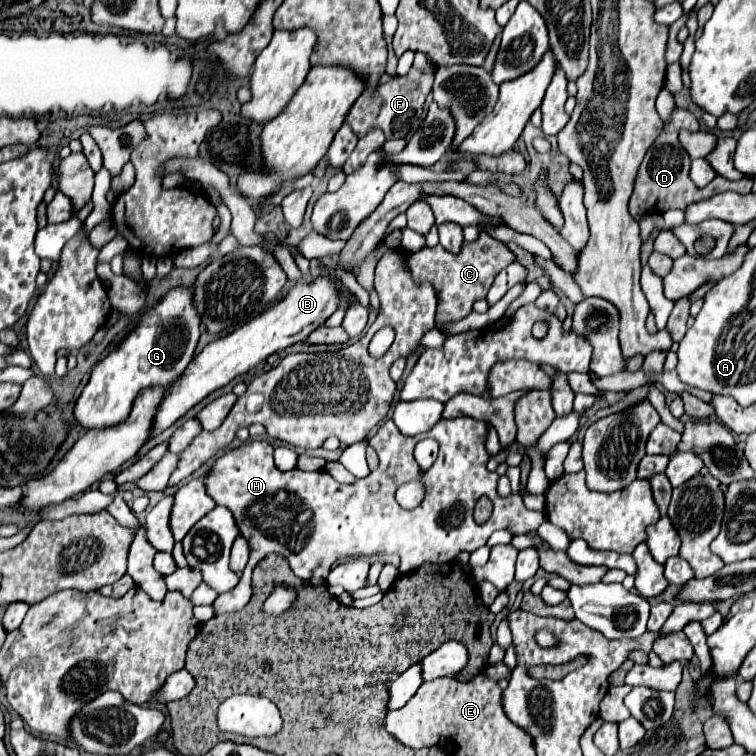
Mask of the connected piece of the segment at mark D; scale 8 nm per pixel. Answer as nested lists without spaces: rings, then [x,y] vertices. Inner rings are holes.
[[[672,130],[672,144],[670,144],[670,140],[662,140],[662,136],[664,134],[658,136],[660,148],[656,148],[656,142],[654,142],[650,146],[650,150],[646,152],[642,164],[640,164],[640,170],[638,170],[638,176],[636,176],[636,182],[634,182],[634,194],[630,198],[630,214],[632,216],[642,214],[642,212],[660,212],[662,214],[670,208],[686,210],[690,204],[706,200],[706,198],[716,196],[716,194],[726,192],[726,190],[732,190],[732,192],[738,192],[738,194],[750,194],[752,178],[742,178],[738,182],[732,182],[732,180],[726,180],[722,176],[716,176],[708,186],[696,188],[694,182],[688,176],[690,156],[686,154],[686,150],[682,150],[682,146],[678,142],[678,130],[676,132]]]

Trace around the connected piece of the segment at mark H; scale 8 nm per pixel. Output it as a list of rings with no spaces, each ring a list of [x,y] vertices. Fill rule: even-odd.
[[[460,416],[454,420],[440,420],[426,434],[412,436],[412,438],[402,436],[398,432],[398,428],[394,426],[394,422],[386,420],[369,440],[369,445],[374,447],[378,458],[380,458],[378,468],[374,472],[370,472],[368,478],[356,480],[356,484],[352,484],[352,486],[336,482],[326,470],[304,472],[304,470],[294,468],[290,472],[280,472],[272,460],[274,448],[266,440],[248,440],[242,446],[222,454],[214,462],[214,466],[210,468],[208,476],[204,478],[206,494],[216,504],[226,506],[232,512],[234,522],[240,530],[240,536],[244,536],[250,542],[250,560],[240,576],[240,584],[234,590],[224,592],[216,598],[216,602],[214,602],[216,614],[238,612],[238,610],[242,610],[242,606],[246,606],[250,602],[253,593],[252,570],[254,570],[256,562],[262,560],[264,556],[268,556],[270,552],[282,554],[298,578],[302,578],[302,580],[312,580],[312,578],[326,580],[330,566],[336,560],[346,558],[346,556],[350,558],[350,556],[372,556],[372,554],[398,554],[402,558],[398,570],[410,572],[414,566],[422,566],[422,562],[438,562],[440,564],[440,562],[454,560],[454,556],[458,556],[460,552],[474,552],[476,548],[484,546],[486,540],[490,538],[490,534],[496,530],[508,530],[508,532],[512,532],[512,536],[528,534],[528,532],[536,530],[546,520],[544,512],[528,510],[522,504],[522,498],[518,498],[514,494],[508,498],[502,498],[496,492],[498,474],[486,470],[488,452],[484,446],[484,434],[486,434],[486,424],[478,422],[474,418],[466,418],[466,416]],[[422,438],[434,438],[440,444],[440,454],[438,454],[436,462],[432,464],[432,468],[424,474],[424,484],[426,484],[424,502],[416,510],[404,510],[394,500],[394,492],[400,484],[418,478],[418,464],[416,464],[412,452],[414,452],[414,446]],[[480,496],[488,496],[494,504],[494,512],[486,524],[476,524],[472,518],[474,504]]]

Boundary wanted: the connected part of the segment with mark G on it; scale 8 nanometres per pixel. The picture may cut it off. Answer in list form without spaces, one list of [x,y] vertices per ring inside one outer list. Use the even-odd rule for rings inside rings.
[[[172,288],[158,306],[144,312],[138,326],[92,370],[90,382],[76,402],[76,422],[86,428],[108,428],[124,418],[132,410],[132,402],[138,392],[154,384],[174,382],[194,358],[194,350],[200,338],[200,312],[194,306],[194,294],[190,288]]]

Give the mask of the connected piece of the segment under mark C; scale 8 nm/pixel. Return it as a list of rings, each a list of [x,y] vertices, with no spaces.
[[[486,232],[480,234],[480,238],[476,242],[464,242],[462,246],[462,252],[458,256],[446,252],[442,246],[436,246],[436,248],[424,248],[420,252],[414,252],[406,258],[404,256],[404,266],[412,272],[412,278],[418,280],[418,282],[430,282],[438,292],[440,292],[440,302],[438,302],[438,310],[436,310],[436,322],[454,322],[454,320],[462,320],[464,316],[468,316],[472,312],[472,304],[478,300],[478,298],[486,298],[496,274],[514,262],[514,254],[498,240],[490,238]]]

